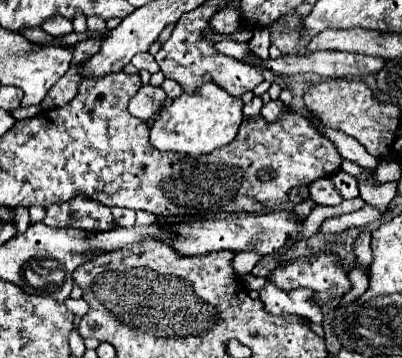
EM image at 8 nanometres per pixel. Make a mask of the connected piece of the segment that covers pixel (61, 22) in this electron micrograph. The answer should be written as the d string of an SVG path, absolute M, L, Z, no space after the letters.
M53 16L53 18L49 18L49 20L45 20L41 24L41 28L47 34L51 34L51 36L65 36L65 34L71 34L73 32L73 24L65 16Z

